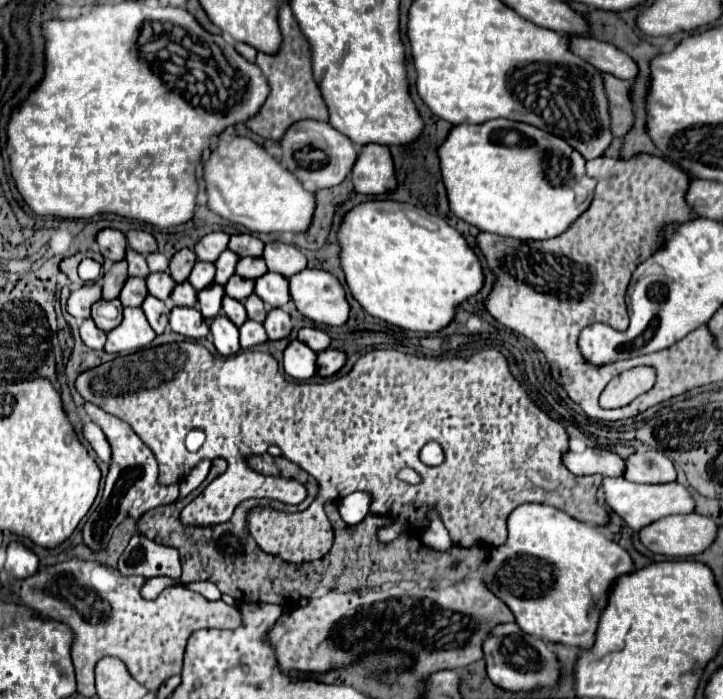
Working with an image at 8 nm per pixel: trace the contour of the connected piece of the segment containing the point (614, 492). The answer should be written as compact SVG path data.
M603 479L603 489L607 495L607 505L621 515L627 525L633 531L641 531L645 529L645 525L651 525L653 521L659 521L661 517L669 517L669 515L685 515L685 513L693 513L695 511L695 501L691 497L691 493L687 491L687 487L679 485L679 483L667 483L667 485L637 485L625 479Z

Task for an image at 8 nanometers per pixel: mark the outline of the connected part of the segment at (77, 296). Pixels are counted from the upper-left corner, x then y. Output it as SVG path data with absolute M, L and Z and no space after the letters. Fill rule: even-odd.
M101 283L83 285L81 289L73 291L67 301L67 311L75 319L89 319L91 317L91 305L101 299Z

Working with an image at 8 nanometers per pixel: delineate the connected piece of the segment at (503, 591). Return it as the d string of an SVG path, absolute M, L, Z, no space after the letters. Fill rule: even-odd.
M519 505L509 515L507 527L507 543L491 549L485 575L487 587L509 605L517 625L525 633L541 637L547 643L591 649L597 633L597 619L601 609L609 603L615 577L633 571L631 555L615 541L609 541L599 529L551 505ZM533 577L545 583L545 593L535 593L533 587L527 585ZM507 579L509 583L505 583Z

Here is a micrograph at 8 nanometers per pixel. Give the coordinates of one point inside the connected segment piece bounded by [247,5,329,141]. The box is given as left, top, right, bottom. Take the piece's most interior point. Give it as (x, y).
(291, 78)

